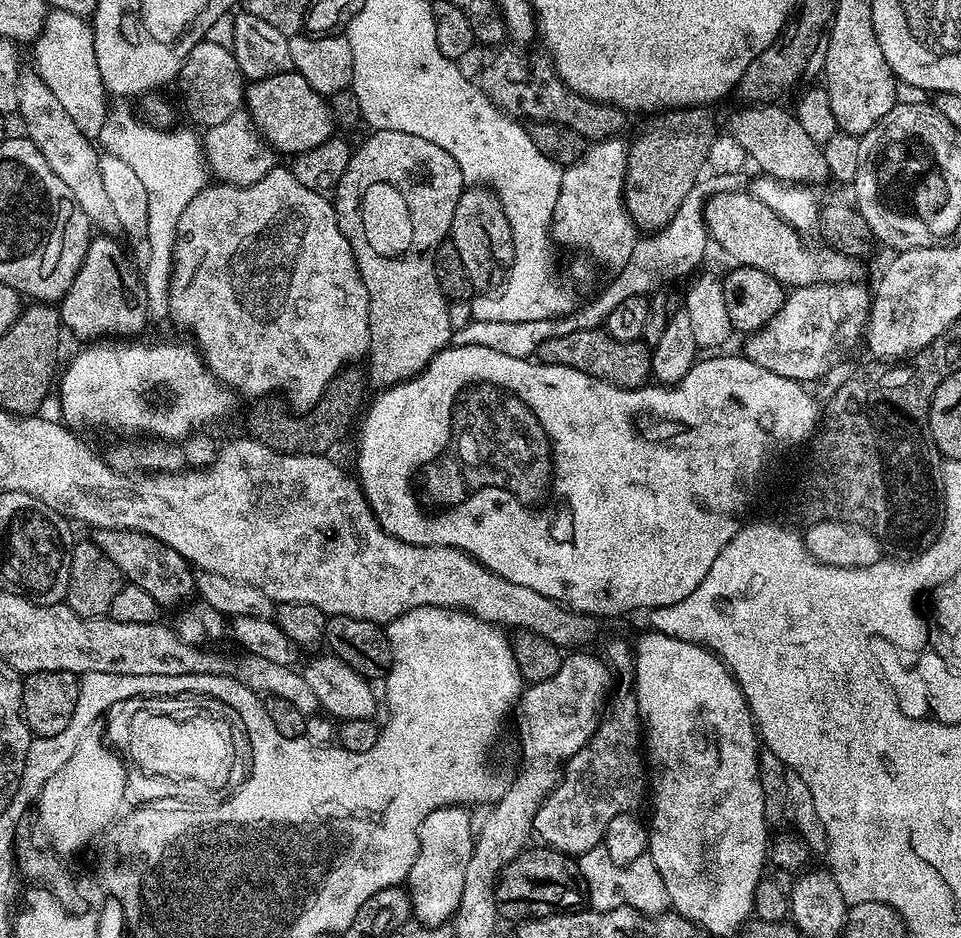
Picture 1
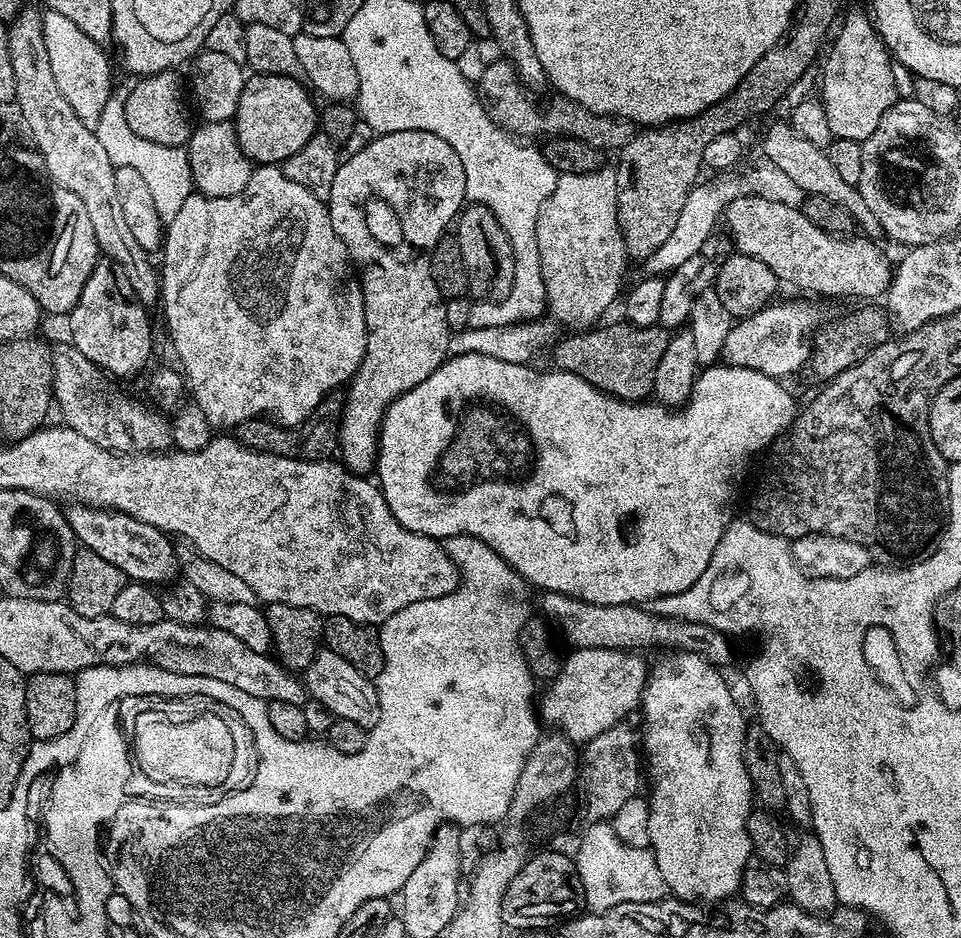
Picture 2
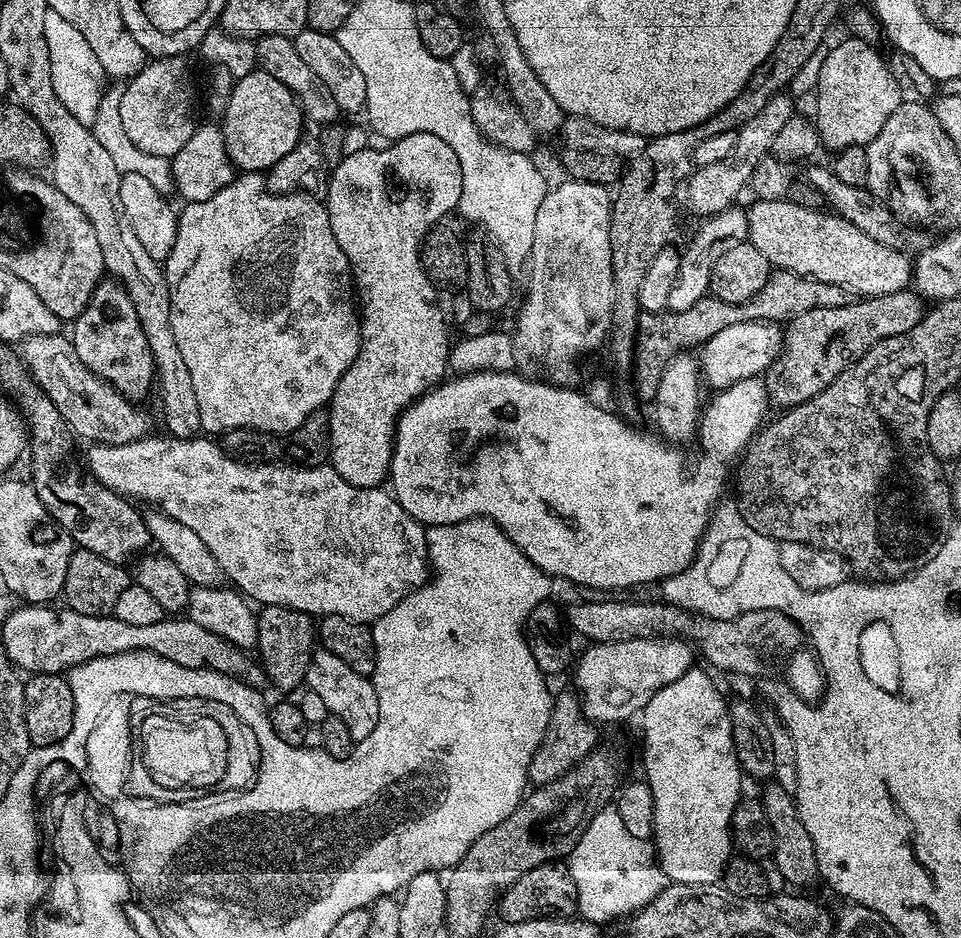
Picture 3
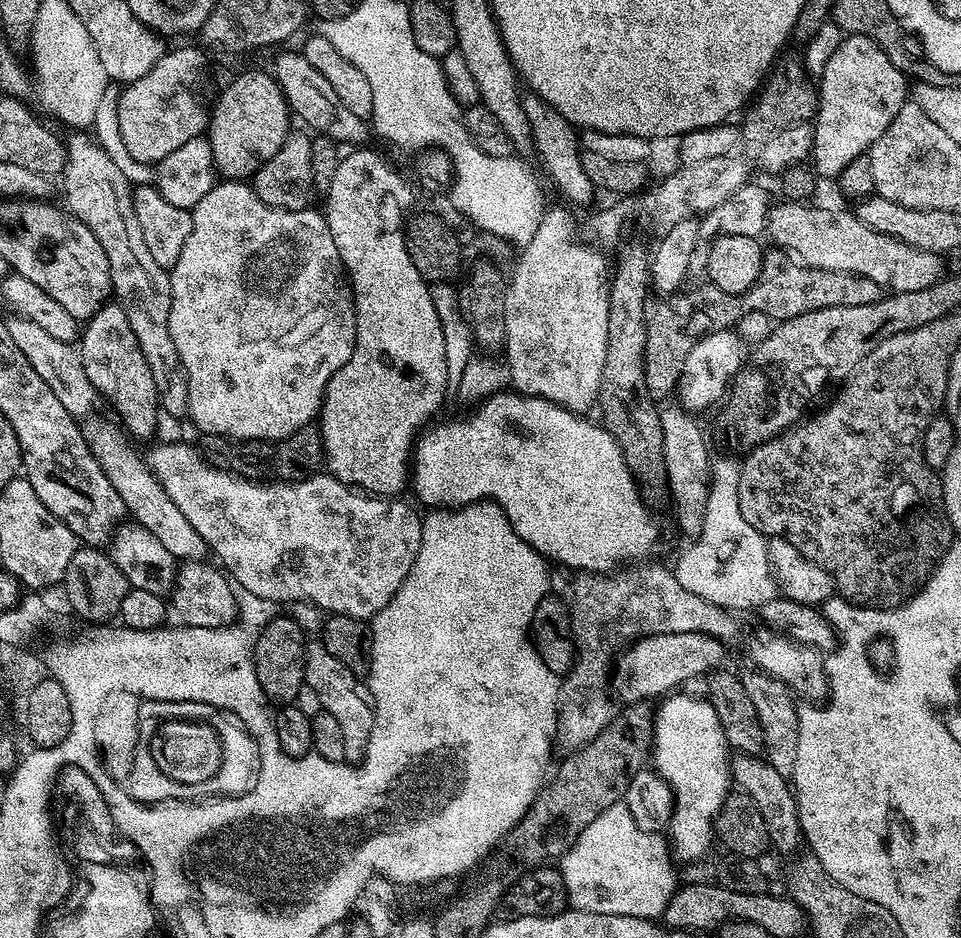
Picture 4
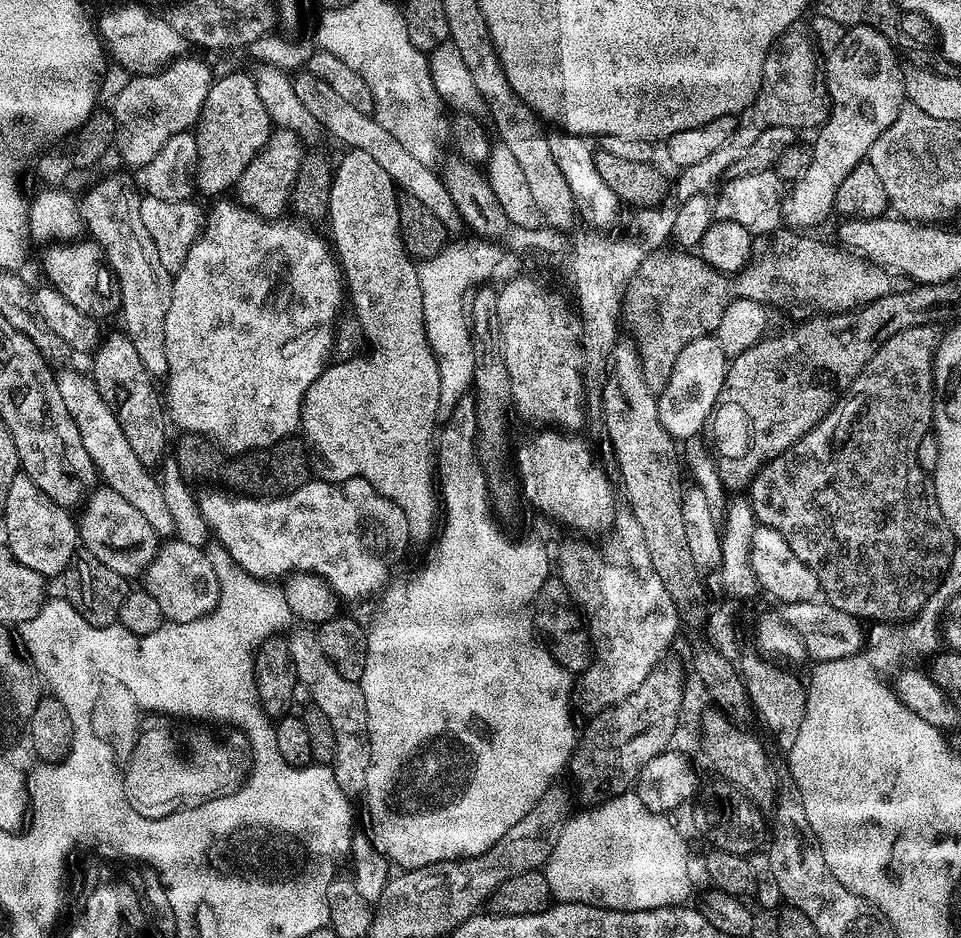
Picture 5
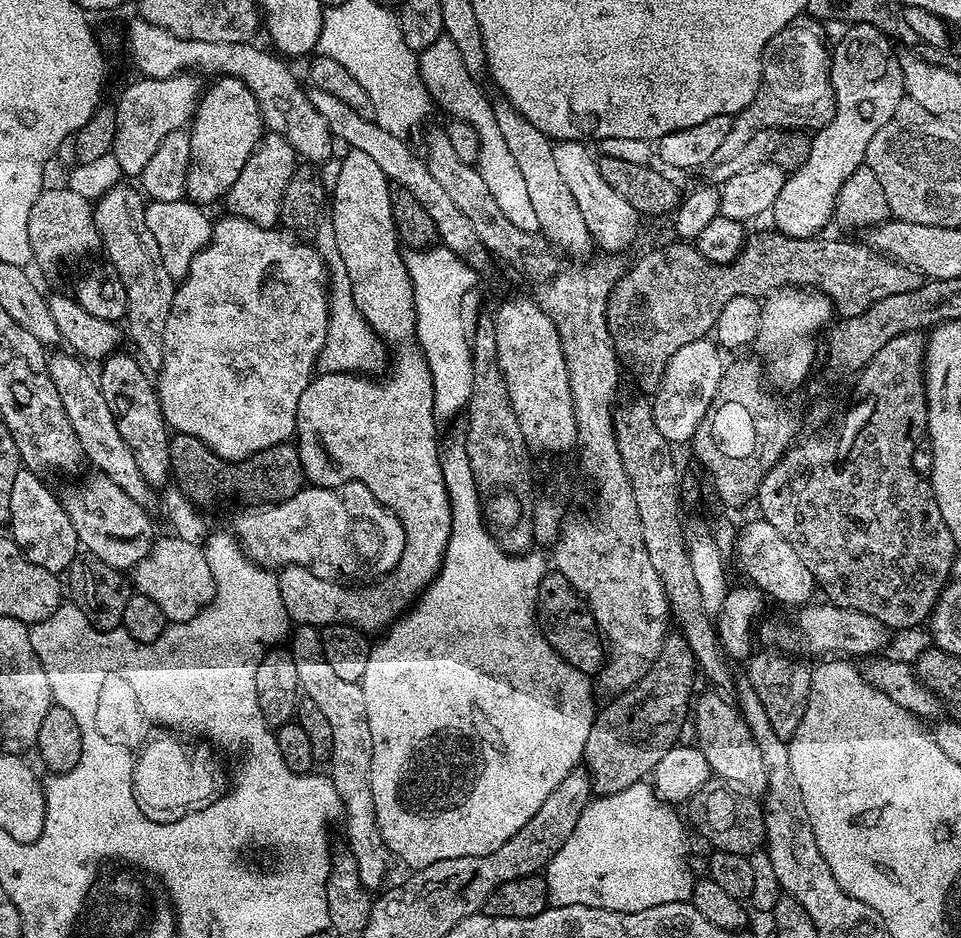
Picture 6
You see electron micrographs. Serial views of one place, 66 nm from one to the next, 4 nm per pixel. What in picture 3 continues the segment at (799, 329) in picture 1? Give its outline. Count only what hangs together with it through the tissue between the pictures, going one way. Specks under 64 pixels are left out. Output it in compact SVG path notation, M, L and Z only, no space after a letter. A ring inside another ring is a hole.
M750 318L746 322L726 326L726 330L718 330L718 334L699 349L698 363L703 383L707 387L709 384L712 390L719 390L729 388L739 380L763 377L773 367L772 359L775 356L777 359L781 348L782 328L779 323L764 323L759 318Z

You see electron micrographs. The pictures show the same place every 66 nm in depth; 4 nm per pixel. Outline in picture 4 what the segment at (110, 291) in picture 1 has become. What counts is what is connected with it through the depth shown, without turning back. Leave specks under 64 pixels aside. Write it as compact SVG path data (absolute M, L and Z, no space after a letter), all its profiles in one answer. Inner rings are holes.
M107 302L83 325L79 333L78 351L86 376L93 383L94 390L112 403L114 411L120 415L119 423L129 437L151 441L156 432L156 423L162 417L160 395L154 386L154 374L146 366L142 346L130 330L126 310L118 302Z

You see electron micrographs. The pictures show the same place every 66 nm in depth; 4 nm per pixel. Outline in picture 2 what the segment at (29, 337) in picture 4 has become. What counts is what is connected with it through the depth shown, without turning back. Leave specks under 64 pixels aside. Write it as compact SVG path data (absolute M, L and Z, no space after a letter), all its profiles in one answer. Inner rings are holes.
M63 343L55 345L51 355L53 401L62 414L65 427L77 430L96 446L117 454L169 451L174 446L171 423L161 411L118 394L104 398L102 382L96 378L96 365L71 343Z

